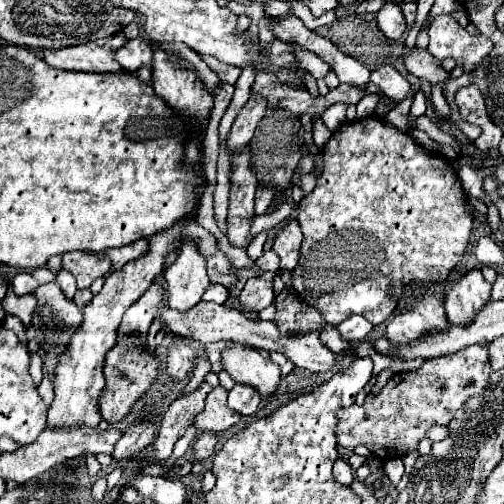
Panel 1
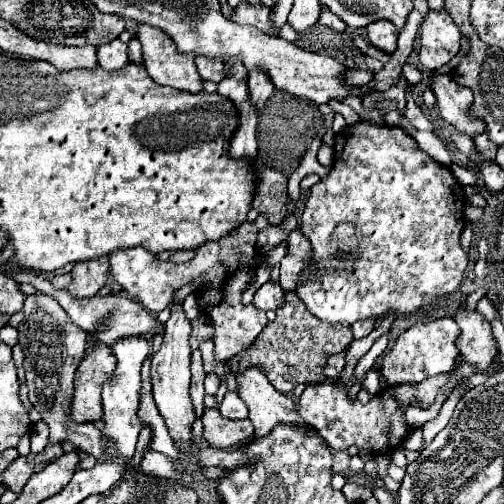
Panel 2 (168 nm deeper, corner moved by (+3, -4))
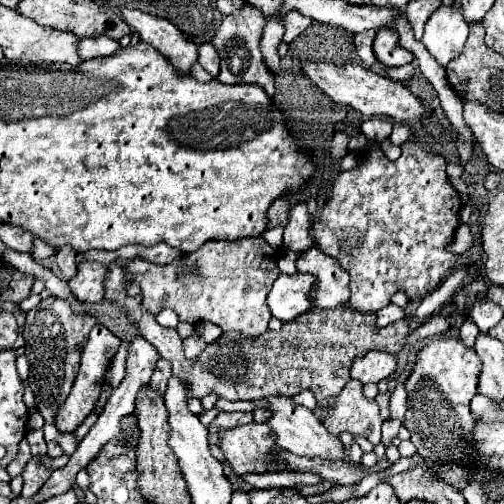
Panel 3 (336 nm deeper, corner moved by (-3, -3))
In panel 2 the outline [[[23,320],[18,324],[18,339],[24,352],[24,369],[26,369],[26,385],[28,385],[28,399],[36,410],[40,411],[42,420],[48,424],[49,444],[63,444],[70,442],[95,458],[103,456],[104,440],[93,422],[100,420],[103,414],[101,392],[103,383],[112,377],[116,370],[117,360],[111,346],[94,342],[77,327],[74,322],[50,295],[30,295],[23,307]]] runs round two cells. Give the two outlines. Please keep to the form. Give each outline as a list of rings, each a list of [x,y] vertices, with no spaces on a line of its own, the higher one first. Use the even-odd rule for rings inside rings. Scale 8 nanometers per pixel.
[[[30,295],[26,298],[23,307],[23,320],[18,324],[18,339],[20,347],[24,352],[24,369],[26,369],[26,385],[28,385],[28,399],[34,405],[36,410],[40,411],[42,420],[48,424],[49,428],[49,444],[63,444],[70,442],[81,448],[81,450],[88,453],[95,458],[101,458],[103,456],[104,440],[101,431],[99,431],[93,423],[75,423],[70,417],[70,401],[74,392],[74,376],[76,374],[76,368],[85,353],[87,334],[84,330],[77,327],[74,322],[68,317],[68,314],[64,312],[64,309],[60,307],[60,304],[56,302],[56,299],[50,297],[50,295]]]
[[[87,338],[85,353],[76,368],[70,401],[70,417],[75,423],[93,423],[102,418],[102,386],[112,377],[116,365],[111,346]]]

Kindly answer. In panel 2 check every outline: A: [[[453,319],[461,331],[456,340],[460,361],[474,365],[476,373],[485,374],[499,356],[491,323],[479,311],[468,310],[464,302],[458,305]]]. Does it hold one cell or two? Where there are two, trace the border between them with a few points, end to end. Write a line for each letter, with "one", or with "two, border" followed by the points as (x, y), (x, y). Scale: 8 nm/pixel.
A: one

